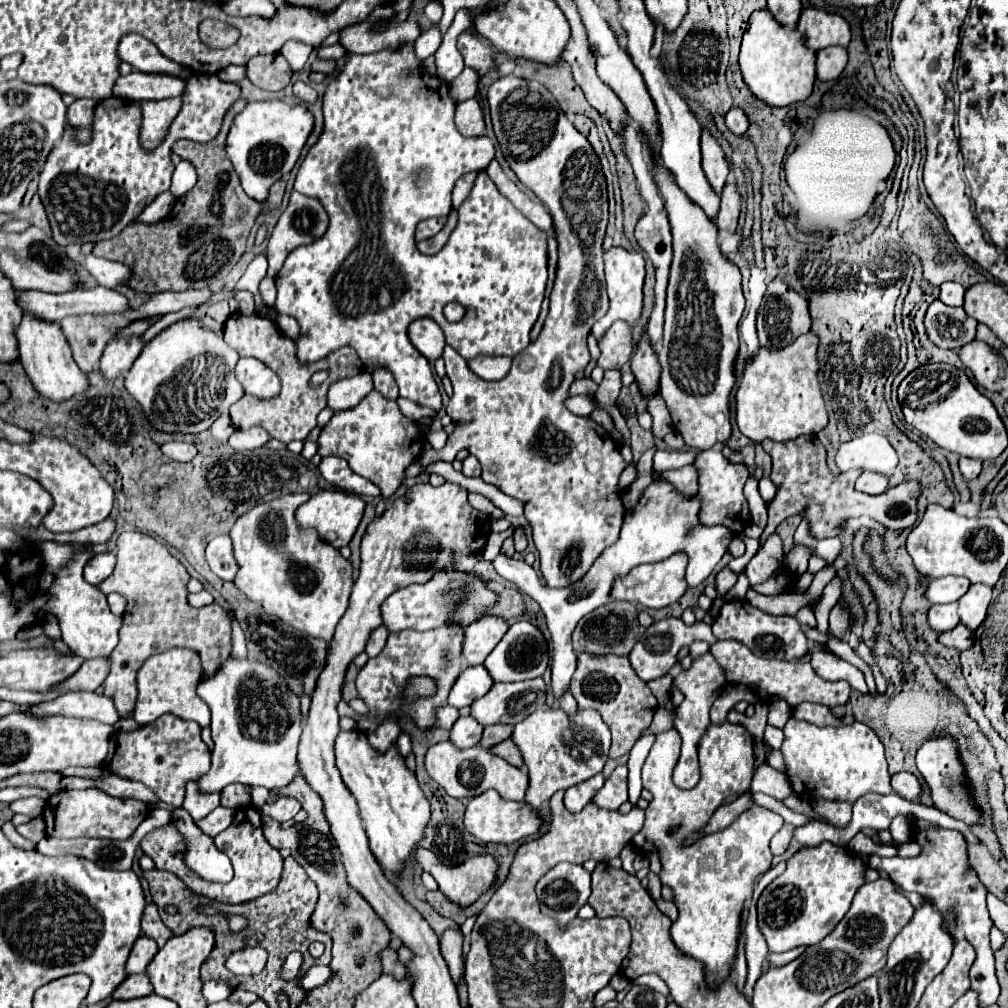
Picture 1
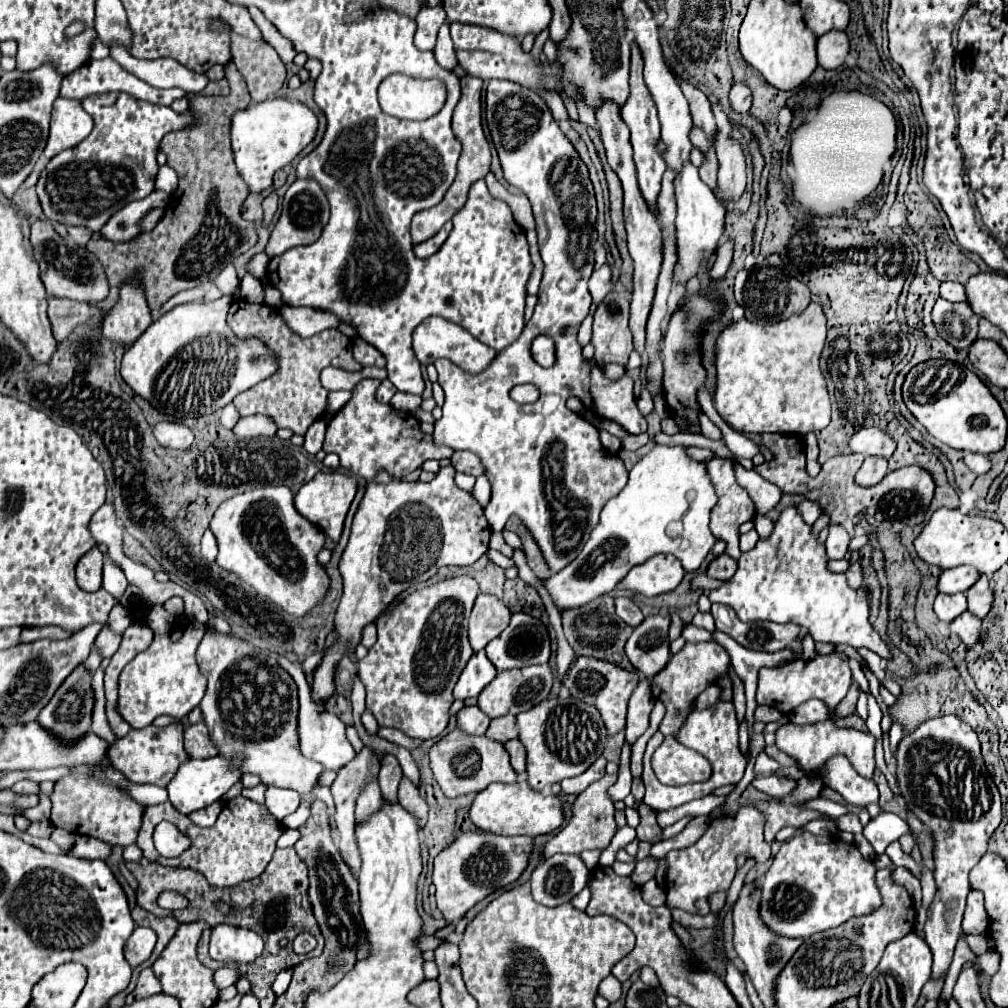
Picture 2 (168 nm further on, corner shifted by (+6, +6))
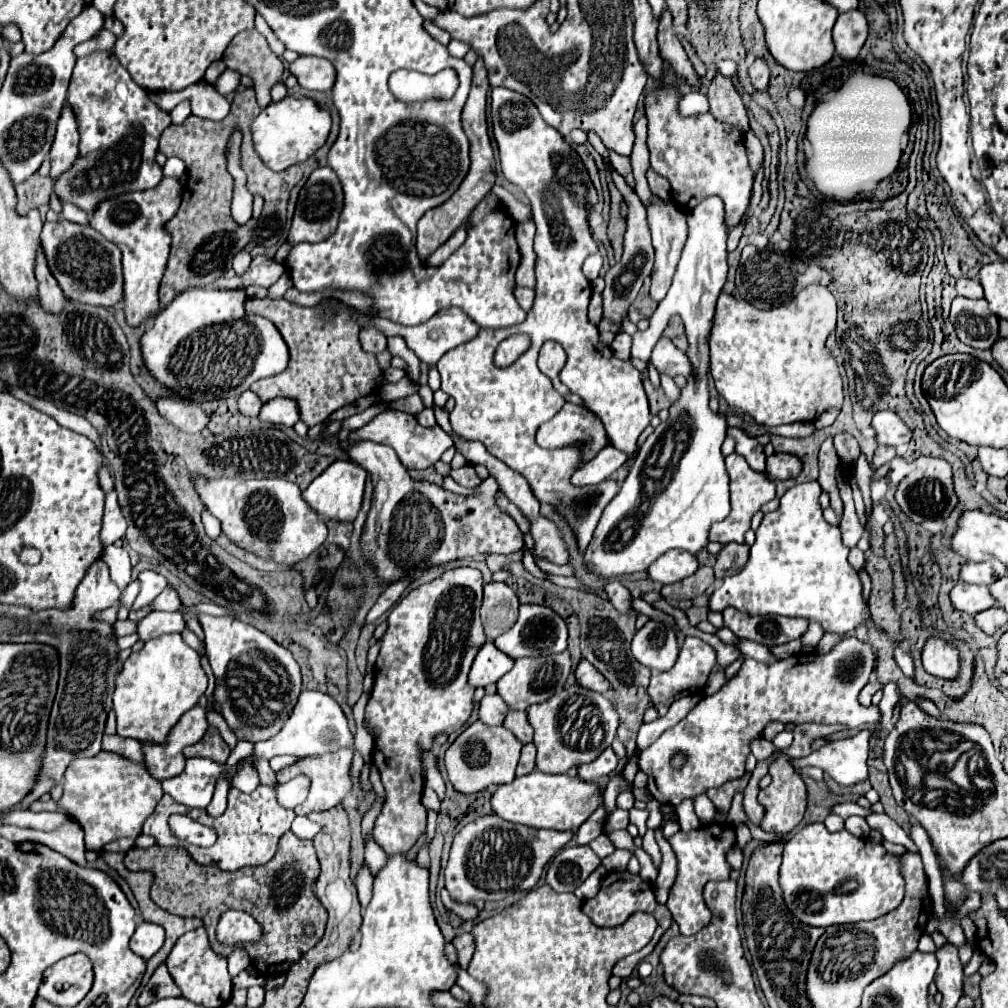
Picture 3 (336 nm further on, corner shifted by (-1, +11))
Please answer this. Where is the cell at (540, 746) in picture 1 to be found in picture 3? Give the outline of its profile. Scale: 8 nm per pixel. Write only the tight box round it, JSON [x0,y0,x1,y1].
[528,687,618,775]

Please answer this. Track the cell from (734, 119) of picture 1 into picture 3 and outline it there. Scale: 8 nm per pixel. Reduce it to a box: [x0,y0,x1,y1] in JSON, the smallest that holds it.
[748,59,770,91]

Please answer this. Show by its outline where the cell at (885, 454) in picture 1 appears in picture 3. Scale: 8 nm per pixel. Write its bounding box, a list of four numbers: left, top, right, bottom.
[872,411,912,447]

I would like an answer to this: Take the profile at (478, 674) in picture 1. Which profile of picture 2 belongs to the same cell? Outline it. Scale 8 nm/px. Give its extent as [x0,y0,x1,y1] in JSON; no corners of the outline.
[453,650,497,700]

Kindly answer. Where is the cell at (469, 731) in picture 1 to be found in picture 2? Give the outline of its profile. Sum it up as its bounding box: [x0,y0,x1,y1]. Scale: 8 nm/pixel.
[457,706,491,736]

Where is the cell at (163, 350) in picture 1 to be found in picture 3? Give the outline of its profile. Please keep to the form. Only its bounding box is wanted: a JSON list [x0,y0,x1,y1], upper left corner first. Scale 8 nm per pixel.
[140,287,288,403]

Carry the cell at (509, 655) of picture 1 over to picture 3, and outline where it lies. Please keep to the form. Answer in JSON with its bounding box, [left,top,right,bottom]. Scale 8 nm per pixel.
[494,605,566,659]

